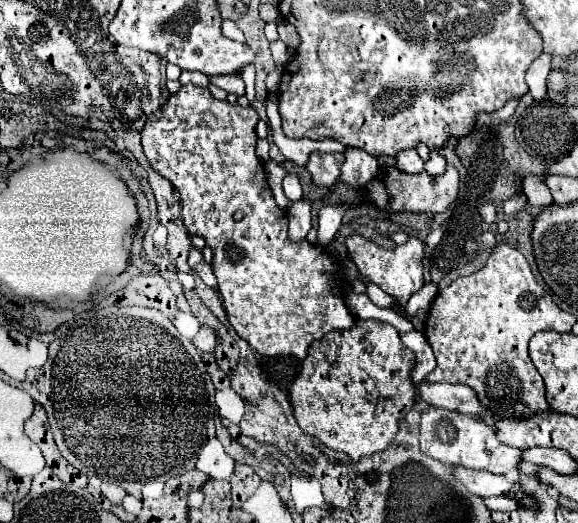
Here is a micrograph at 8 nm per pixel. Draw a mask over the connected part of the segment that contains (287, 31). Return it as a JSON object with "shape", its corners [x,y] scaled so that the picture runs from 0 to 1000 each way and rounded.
{"shape":[[[484,42],[484,46],[481,46],[481,61],[484,61],[484,76],[488,76],[498,92],[516,92],[519,69],[516,69],[516,61],[512,61],[512,54],[509,54],[505,46]]]}

